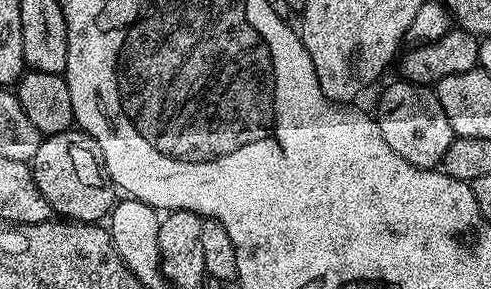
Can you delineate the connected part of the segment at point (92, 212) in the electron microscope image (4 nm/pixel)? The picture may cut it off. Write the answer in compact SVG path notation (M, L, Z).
M81 129L45 136L40 149L36 149L32 170L36 189L48 201L51 212L63 220L101 224L114 210L116 188L100 145Z

